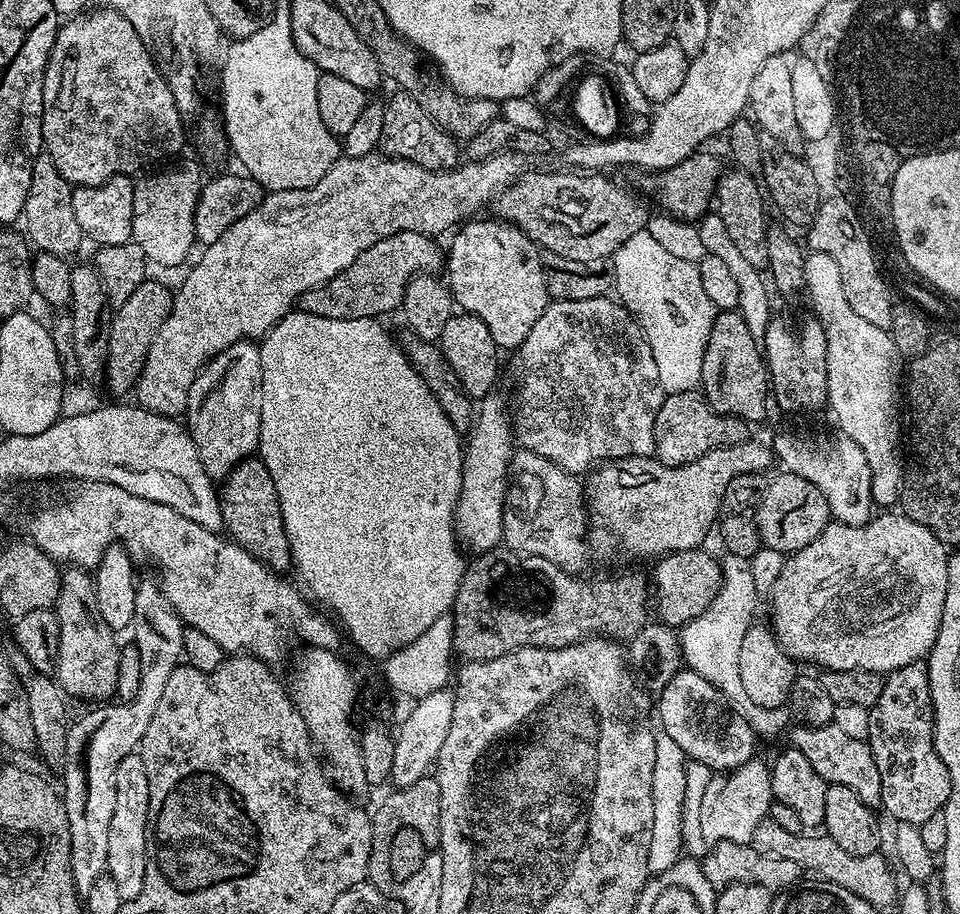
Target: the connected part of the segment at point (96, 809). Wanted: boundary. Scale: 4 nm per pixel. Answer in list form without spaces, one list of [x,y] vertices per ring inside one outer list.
[[[141,579],[137,583],[130,629],[131,639],[141,655],[141,670],[146,674],[146,682],[133,701],[108,702],[93,707],[96,708],[93,712],[86,713],[68,729],[62,761],[62,799],[70,826],[70,870],[80,894],[88,892],[98,877],[105,875],[108,866],[106,845],[110,840],[110,818],[114,818],[116,770],[122,758],[139,749],[140,739],[146,734],[146,726],[150,726],[150,718],[154,718],[154,710],[158,710],[158,701],[166,690],[166,681],[180,667],[184,656],[185,625],[165,598],[161,585],[153,580]]]

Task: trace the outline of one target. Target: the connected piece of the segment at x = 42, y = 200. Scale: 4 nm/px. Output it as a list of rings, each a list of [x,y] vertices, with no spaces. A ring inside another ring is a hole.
[[[47,154],[37,156],[32,167],[30,178],[30,190],[24,203],[22,213],[22,225],[28,231],[27,239],[31,241],[41,252],[49,252],[55,256],[71,257],[71,252],[79,246],[82,241],[82,233],[78,226],[78,218],[74,218],[74,206],[72,205],[73,185],[58,174],[58,166]]]

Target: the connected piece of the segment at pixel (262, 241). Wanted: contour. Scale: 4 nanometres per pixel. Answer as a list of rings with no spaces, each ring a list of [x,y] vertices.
[[[503,152],[485,160],[461,163],[455,170],[431,172],[414,162],[394,160],[392,157],[383,154],[377,154],[377,156],[348,156],[348,154],[344,154],[334,162],[334,166],[330,166],[330,170],[326,170],[324,177],[314,187],[303,188],[302,190],[268,192],[256,208],[250,210],[244,218],[239,218],[238,222],[234,222],[216,242],[207,245],[203,249],[204,253],[197,258],[196,265],[189,270],[188,277],[180,284],[180,289],[175,289],[172,298],[172,313],[168,315],[166,322],[162,322],[160,333],[156,335],[154,342],[148,348],[146,362],[142,366],[140,377],[136,380],[134,389],[135,403],[146,411],[153,412],[159,416],[176,418],[181,414],[187,413],[190,386],[196,381],[196,376],[200,373],[200,369],[213,356],[217,356],[222,350],[226,350],[239,340],[256,342],[267,336],[272,327],[287,312],[291,312],[297,307],[301,296],[306,295],[311,288],[317,288],[320,284],[325,284],[327,280],[334,278],[334,274],[342,274],[342,270],[346,270],[346,266],[350,266],[350,262],[354,262],[354,258],[358,258],[358,254],[362,254],[362,250],[374,246],[374,242],[382,242],[382,238],[390,238],[390,234],[398,234],[399,232],[417,232],[423,236],[436,238],[439,237],[439,232],[444,232],[447,228],[449,230],[455,229],[461,223],[462,218],[475,217],[479,213],[476,212],[479,208],[488,208],[495,201],[497,193],[503,191],[504,188],[508,188],[519,179],[521,173],[525,171],[526,166],[524,164],[526,164],[525,157],[517,156],[514,152]]]

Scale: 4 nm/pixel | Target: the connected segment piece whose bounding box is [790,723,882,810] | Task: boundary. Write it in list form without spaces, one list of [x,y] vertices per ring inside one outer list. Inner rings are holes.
[[[832,723],[817,728],[796,726],[791,729],[791,736],[791,747],[802,750],[802,754],[806,754],[810,766],[814,766],[814,770],[818,770],[818,774],[824,779],[825,784],[850,786],[850,790],[854,790],[854,794],[858,794],[858,798],[862,798],[862,802],[866,802],[868,808],[873,810],[880,808],[882,778],[878,778],[878,765],[874,762],[874,754],[870,750],[867,740],[849,738]]]

